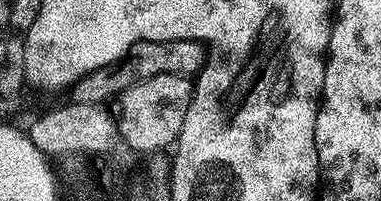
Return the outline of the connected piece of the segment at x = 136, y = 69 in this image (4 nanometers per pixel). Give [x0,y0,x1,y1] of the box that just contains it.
[69,40,205,104]

